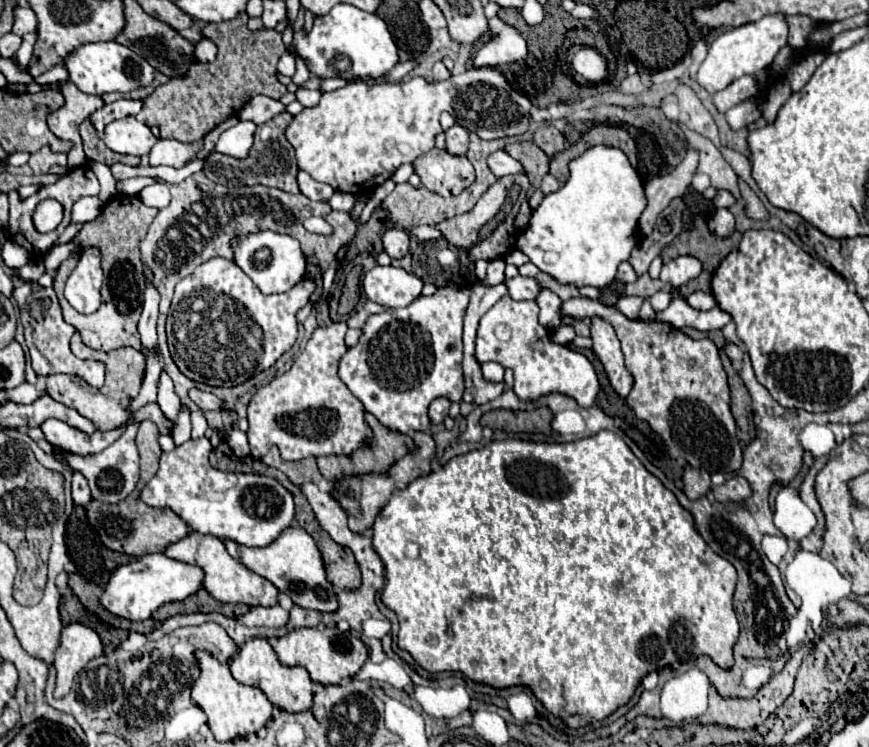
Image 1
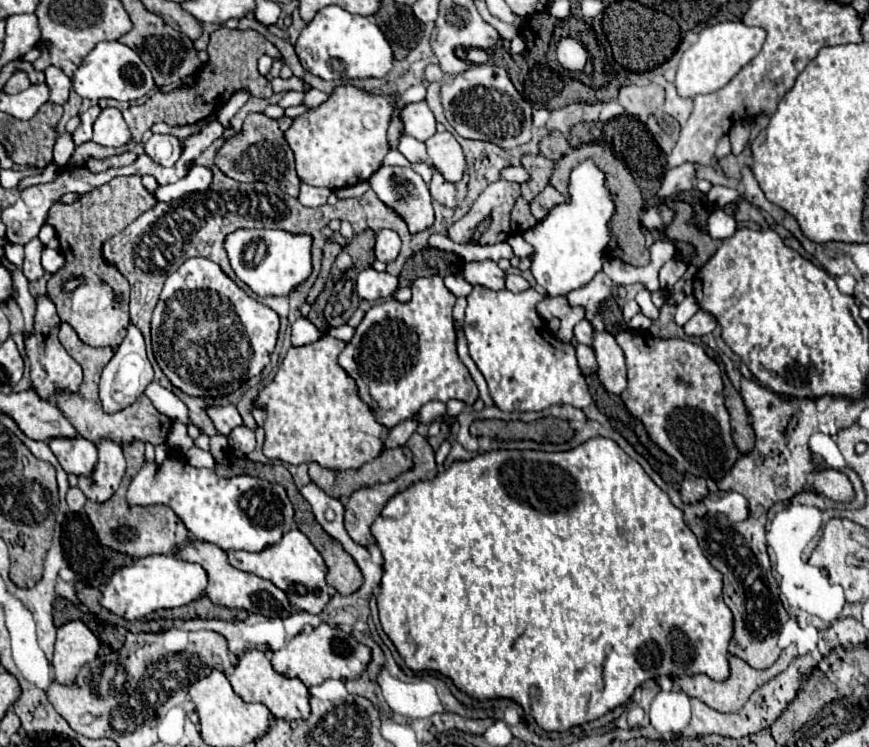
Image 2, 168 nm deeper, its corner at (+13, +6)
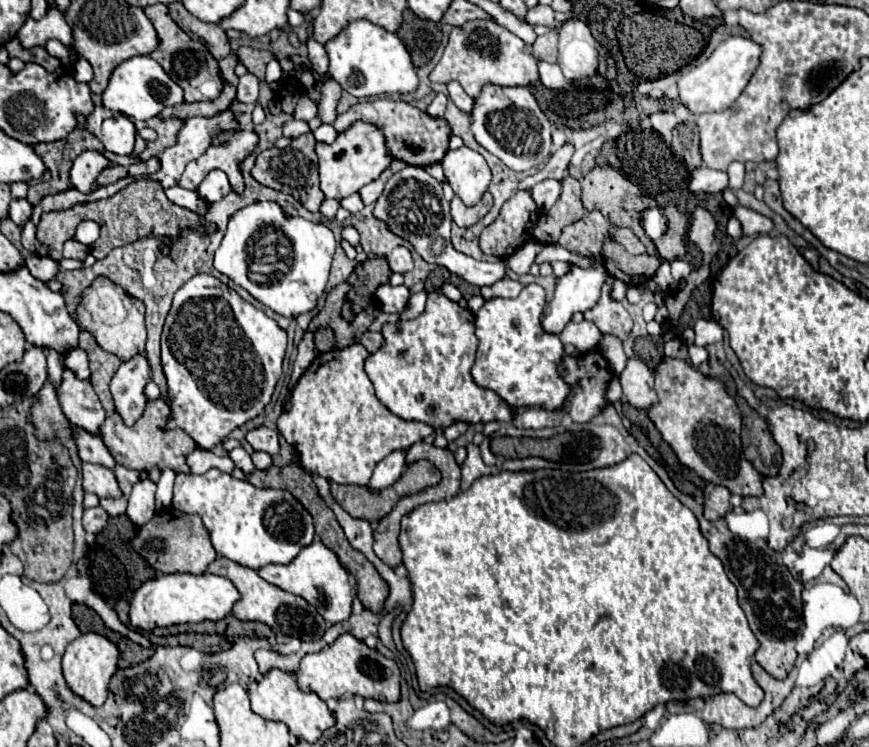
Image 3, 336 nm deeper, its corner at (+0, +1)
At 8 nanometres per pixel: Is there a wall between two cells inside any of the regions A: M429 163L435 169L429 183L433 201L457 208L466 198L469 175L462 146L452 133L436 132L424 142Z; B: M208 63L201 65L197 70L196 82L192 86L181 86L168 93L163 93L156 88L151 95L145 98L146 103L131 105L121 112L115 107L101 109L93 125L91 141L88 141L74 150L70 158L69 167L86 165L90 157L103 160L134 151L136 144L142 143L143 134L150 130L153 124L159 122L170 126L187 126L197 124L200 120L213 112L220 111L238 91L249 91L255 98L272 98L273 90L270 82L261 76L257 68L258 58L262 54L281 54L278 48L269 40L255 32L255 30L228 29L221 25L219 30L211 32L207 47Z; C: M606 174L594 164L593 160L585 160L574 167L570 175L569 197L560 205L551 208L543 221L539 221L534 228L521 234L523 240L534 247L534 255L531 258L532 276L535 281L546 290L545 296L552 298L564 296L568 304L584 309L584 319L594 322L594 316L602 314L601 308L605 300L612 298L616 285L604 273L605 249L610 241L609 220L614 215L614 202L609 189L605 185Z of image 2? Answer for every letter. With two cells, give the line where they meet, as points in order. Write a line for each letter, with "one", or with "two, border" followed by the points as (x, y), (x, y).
A: two, border (435, 171), (451, 183), (459, 181), (465, 173)
B: two, border (123, 112), (123, 119), (130, 132), (127, 143), (123, 146), (113, 147), (91, 141)
C: two, border (602, 271), (599, 270), (584, 285), (572, 289), (565, 297)

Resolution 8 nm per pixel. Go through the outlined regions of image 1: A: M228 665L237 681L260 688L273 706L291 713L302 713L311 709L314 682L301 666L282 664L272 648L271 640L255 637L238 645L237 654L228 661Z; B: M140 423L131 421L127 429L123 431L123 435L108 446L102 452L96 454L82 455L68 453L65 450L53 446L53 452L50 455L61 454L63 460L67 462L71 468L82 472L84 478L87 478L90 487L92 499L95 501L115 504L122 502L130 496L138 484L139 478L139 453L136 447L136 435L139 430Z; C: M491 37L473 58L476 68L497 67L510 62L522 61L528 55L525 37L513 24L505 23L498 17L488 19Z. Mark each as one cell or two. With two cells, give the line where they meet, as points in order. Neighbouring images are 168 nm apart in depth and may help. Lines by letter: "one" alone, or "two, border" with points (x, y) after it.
A: one
B: one
C: one

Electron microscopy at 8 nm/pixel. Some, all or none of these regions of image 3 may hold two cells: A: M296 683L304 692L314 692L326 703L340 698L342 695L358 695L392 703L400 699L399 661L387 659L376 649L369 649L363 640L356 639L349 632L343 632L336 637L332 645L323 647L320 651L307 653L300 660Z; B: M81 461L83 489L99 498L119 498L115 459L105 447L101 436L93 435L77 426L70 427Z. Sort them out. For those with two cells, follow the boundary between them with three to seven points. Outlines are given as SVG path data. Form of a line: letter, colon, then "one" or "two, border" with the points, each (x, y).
A: one
B: two, border (83, 462), (95, 462), (113, 469)

